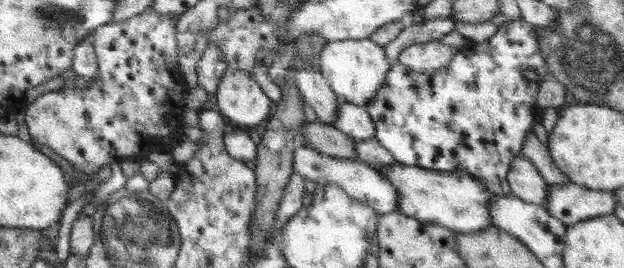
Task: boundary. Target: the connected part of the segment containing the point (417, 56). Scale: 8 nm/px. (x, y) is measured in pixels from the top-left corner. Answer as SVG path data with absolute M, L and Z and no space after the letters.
M439 40L408 46L398 57L400 64L406 65L414 72L435 73L446 67L458 54L461 47L450 47Z

